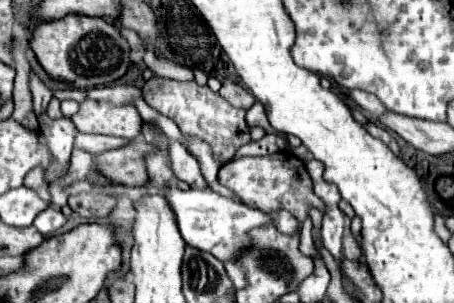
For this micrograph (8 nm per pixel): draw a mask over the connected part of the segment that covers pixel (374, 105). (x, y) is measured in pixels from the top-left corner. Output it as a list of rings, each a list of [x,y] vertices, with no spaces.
[[[350,90],[350,98],[364,108],[364,112],[372,114],[372,116],[380,116],[382,112],[386,112],[386,108],[382,106],[382,102],[378,102],[378,98],[374,98],[374,94],[368,94],[364,90]]]

